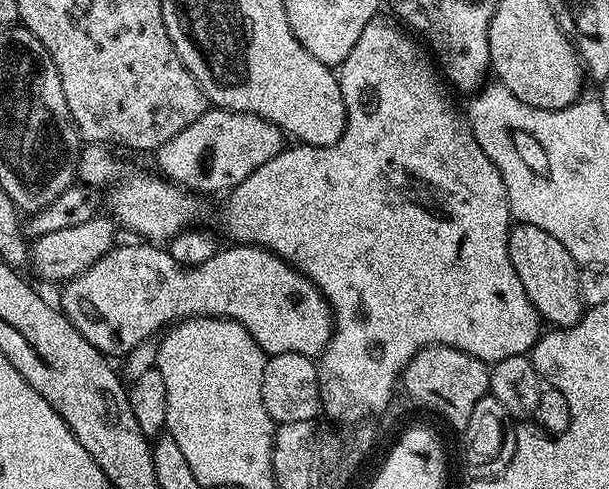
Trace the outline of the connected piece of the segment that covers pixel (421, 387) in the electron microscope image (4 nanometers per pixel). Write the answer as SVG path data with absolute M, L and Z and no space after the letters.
M433 344L430 348L421 348L408 362L400 377L401 387L414 400L419 400L426 408L431 408L438 416L443 416L452 427L464 430L472 418L472 410L476 410L476 402L484 398L490 391L490 368L487 361L476 358L464 350L449 348L443 344Z

